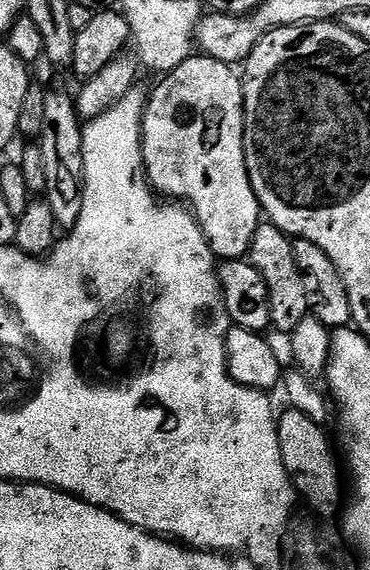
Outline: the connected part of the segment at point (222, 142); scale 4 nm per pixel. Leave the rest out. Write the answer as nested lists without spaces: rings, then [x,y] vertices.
[[[192,55],[161,81],[149,93],[147,107],[143,111],[143,167],[146,180],[156,194],[186,202],[216,258],[246,258],[251,252],[253,235],[261,223],[261,210],[245,163],[243,83],[240,74],[232,66],[215,58]]]

